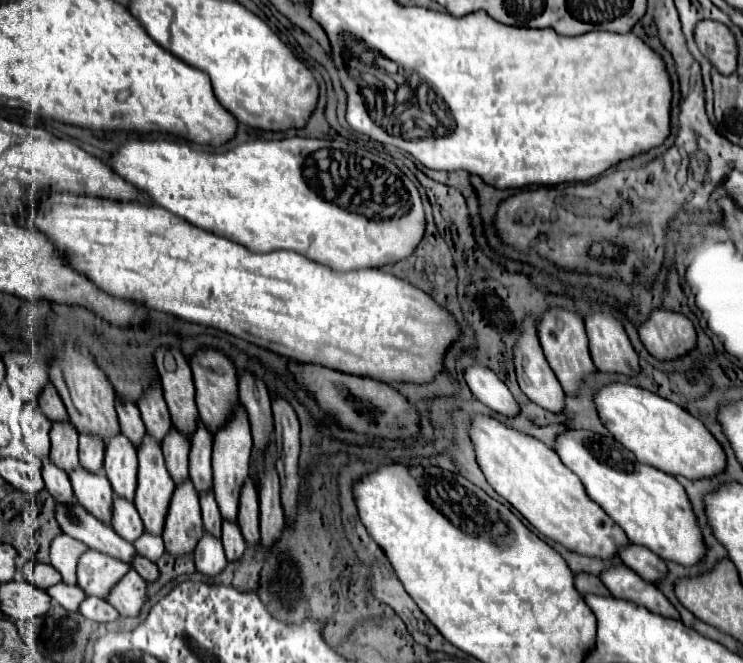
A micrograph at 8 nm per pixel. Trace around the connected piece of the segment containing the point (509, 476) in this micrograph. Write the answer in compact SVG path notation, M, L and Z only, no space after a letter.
M475 416L471 424L471 438L477 452L477 462L487 482L513 508L517 508L543 536L569 548L571 552L609 560L621 550L621 542L631 542L619 526L585 494L585 486L573 474L555 450L533 436L507 428L495 418Z

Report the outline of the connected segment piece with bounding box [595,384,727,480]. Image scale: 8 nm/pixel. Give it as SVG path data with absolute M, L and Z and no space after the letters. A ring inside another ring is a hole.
M631 384L603 386L595 396L595 404L607 430L627 450L631 450L639 462L673 476L685 476L689 480L713 478L725 472L727 456L723 446L703 426L701 420L691 416L681 406Z

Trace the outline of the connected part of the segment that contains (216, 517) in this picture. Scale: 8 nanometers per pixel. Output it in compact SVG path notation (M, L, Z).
M207 492L205 496L201 496L201 510L203 510L203 524L205 524L205 532L213 534L215 538L221 536L221 514L215 502L213 492Z

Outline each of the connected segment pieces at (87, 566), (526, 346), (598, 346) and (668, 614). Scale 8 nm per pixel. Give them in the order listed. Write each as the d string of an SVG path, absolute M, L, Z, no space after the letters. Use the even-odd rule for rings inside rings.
M87 550L77 566L77 584L83 588L87 596L107 598L109 590L129 572L131 566L111 558L107 554L99 554L95 550Z
M531 320L523 324L523 334L515 352L515 370L523 394L537 406L561 414L561 406L565 406L565 392L543 356Z
M595 312L585 318L589 350L601 372L637 376L641 372L639 356L633 350L623 326L609 314Z
M615 566L607 572L603 572L601 580L611 590L611 594L615 598L635 602L635 604L645 606L647 610L651 610L655 614L663 614L665 618L681 620L677 608L663 596L663 592L657 586L645 582L633 570L625 568L625 566Z

